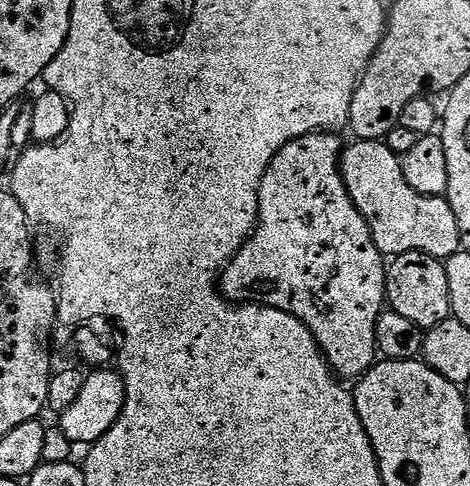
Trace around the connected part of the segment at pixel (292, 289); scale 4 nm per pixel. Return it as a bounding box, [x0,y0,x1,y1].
[219,132,387,380]

